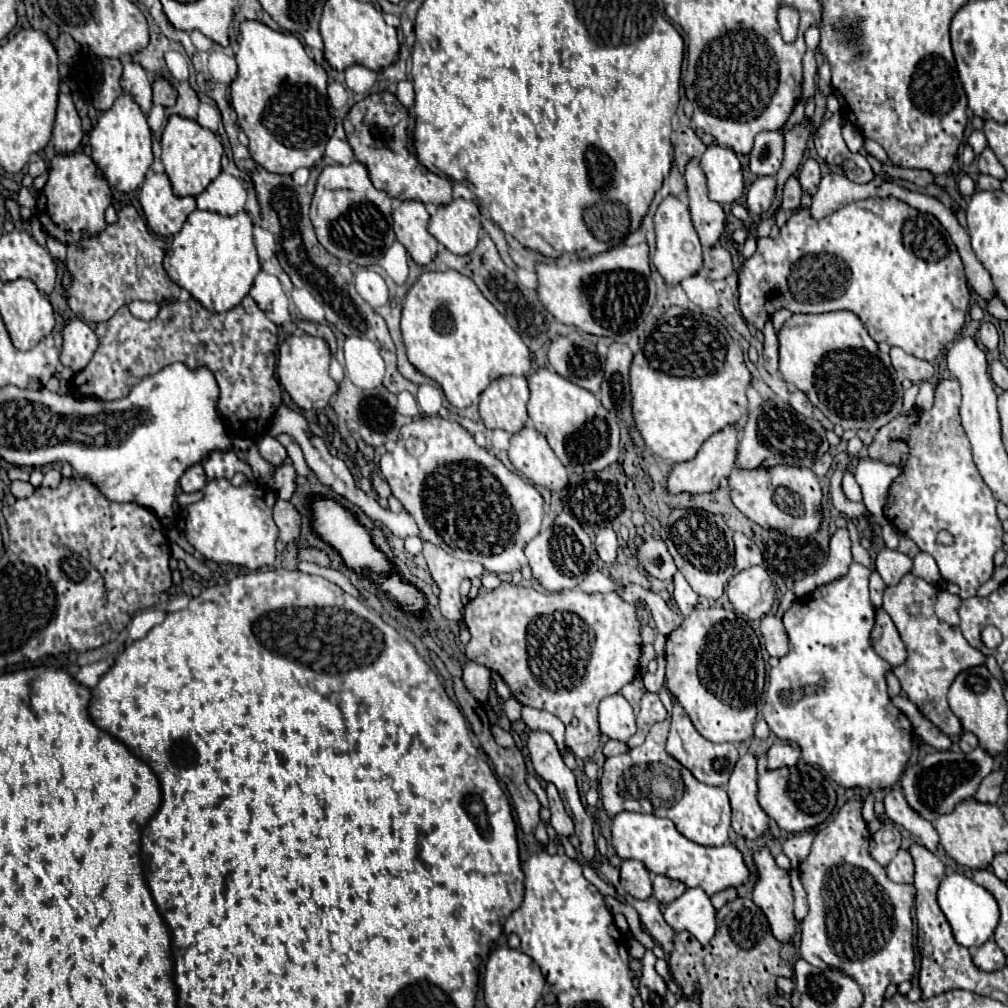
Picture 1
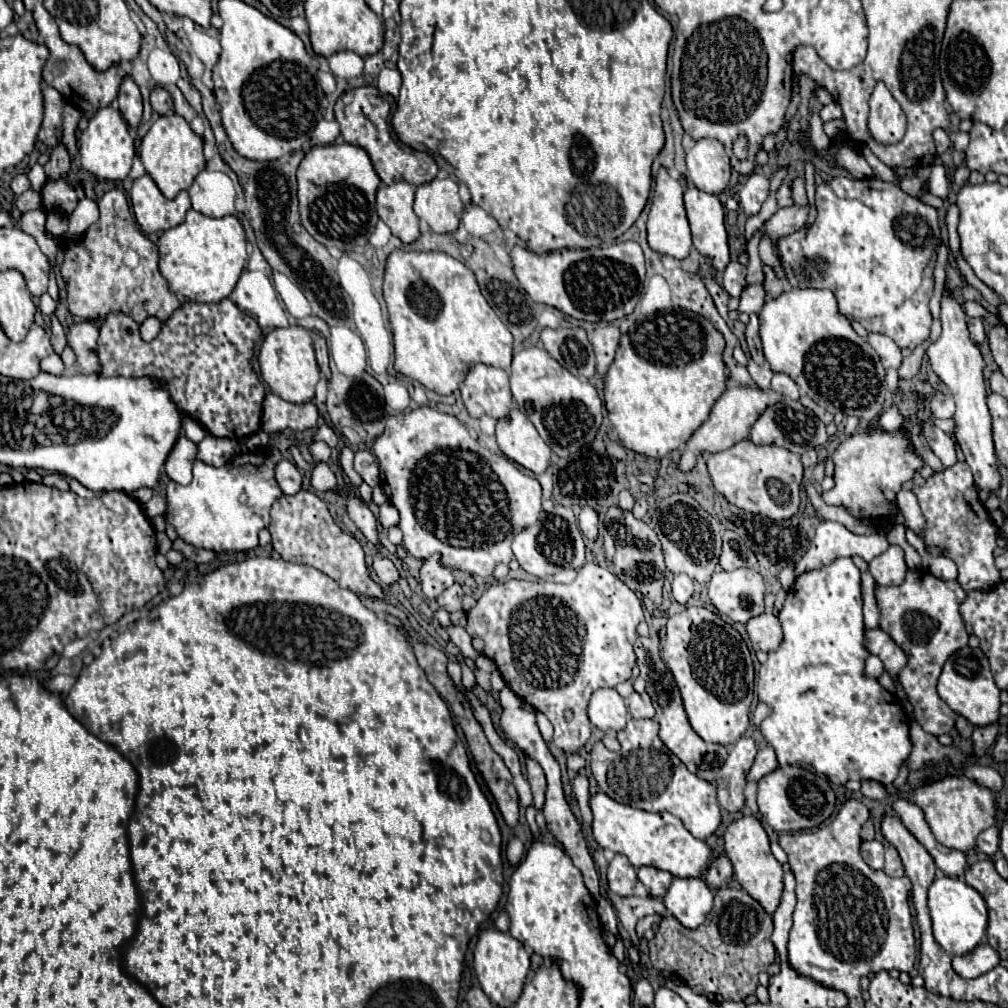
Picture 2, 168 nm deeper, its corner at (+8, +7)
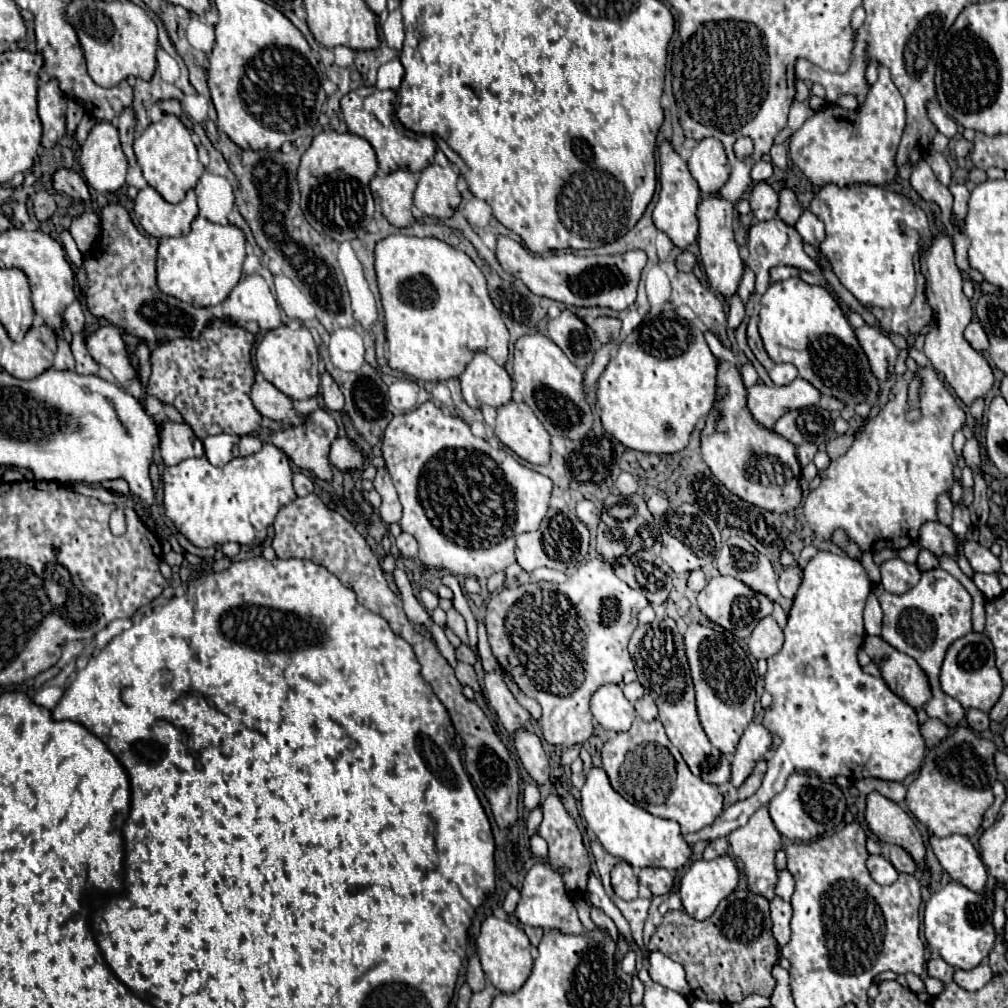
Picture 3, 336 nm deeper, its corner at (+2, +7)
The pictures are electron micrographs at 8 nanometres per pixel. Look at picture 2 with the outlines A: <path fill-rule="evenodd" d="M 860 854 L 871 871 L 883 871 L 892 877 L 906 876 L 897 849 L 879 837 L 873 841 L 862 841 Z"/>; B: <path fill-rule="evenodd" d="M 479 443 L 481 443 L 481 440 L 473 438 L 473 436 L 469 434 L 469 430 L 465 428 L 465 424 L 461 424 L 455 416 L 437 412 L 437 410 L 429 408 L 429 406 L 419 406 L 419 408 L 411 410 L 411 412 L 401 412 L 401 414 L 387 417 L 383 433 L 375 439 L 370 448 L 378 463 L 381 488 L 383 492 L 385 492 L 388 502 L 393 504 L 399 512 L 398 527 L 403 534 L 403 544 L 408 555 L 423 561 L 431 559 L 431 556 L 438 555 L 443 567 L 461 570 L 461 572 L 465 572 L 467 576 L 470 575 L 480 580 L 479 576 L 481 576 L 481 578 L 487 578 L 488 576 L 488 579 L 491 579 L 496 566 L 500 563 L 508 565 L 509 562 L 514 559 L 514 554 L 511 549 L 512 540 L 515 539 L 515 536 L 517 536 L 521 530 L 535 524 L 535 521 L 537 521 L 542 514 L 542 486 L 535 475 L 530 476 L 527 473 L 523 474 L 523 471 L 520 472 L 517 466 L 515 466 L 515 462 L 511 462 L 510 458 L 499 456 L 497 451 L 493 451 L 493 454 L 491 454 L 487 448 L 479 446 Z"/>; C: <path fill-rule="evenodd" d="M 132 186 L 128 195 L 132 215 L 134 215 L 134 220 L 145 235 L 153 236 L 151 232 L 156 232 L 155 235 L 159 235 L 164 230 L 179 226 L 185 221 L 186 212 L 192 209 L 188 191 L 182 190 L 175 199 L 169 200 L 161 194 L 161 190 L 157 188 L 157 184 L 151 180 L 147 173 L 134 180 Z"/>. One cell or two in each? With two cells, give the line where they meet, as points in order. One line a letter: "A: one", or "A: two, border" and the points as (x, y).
A: two, border (883, 841), (883, 856), (882, 870)
B: one
C: one

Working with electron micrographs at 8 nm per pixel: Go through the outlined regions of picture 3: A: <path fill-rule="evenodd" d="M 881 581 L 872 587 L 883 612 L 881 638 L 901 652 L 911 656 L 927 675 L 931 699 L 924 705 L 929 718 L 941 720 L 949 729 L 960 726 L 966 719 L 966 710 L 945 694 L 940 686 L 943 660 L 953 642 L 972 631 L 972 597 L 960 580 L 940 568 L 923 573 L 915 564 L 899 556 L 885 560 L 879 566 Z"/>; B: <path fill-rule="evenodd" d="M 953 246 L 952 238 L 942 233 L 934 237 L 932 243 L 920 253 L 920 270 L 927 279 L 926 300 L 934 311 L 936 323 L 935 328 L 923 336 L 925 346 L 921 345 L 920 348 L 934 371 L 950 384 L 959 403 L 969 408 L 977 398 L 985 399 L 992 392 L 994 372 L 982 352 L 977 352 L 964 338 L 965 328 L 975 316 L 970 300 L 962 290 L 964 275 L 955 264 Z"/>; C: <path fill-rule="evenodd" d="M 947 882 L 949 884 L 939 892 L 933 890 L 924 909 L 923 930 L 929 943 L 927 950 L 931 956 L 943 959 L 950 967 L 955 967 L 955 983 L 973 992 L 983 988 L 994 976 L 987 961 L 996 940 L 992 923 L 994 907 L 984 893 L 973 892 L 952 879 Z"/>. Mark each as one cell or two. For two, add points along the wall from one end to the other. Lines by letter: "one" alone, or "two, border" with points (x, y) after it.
A: two, border (922, 573), (914, 585), (898, 594), (888, 591), (880, 582)
B: one
C: two, border (986, 960), (981, 961), (970, 970), (956, 969)

